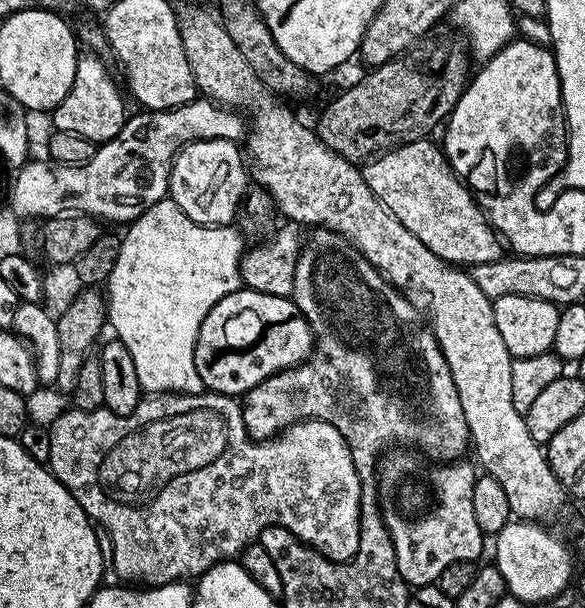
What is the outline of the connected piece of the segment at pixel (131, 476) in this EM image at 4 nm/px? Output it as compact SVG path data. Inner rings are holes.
M209 390L201 393L206 402L218 404L218 406L200 406L195 403L191 408L186 408L183 412L178 412L175 416L162 416L159 420L150 420L146 425L138 424L130 433L119 435L115 444L109 445L99 455L98 466L96 466L96 484L100 486L100 496L104 496L108 502L98 502L98 500L85 500L82 504L94 504L87 510L86 515L91 521L99 522L106 527L106 532L110 535L110 544L114 547L114 568L123 576L123 581L138 582L144 586L157 586L160 584L172 584L185 581L186 576L197 578L203 572L208 571L214 564L230 562L248 547L249 544L257 541L260 533L265 528L286 528L297 540L302 540L318 551L319 557L326 556L330 560L345 562L354 559L360 546L360 514L362 513L362 483L358 477L356 466L352 462L350 448L346 444L346 439L332 426L323 420L303 419L301 422L291 424L289 428L279 431L277 435L269 441L270 460L266 457L266 452L261 443L251 442L252 437L246 430L246 423L242 417L242 405L235 397L220 396L217 392Z

